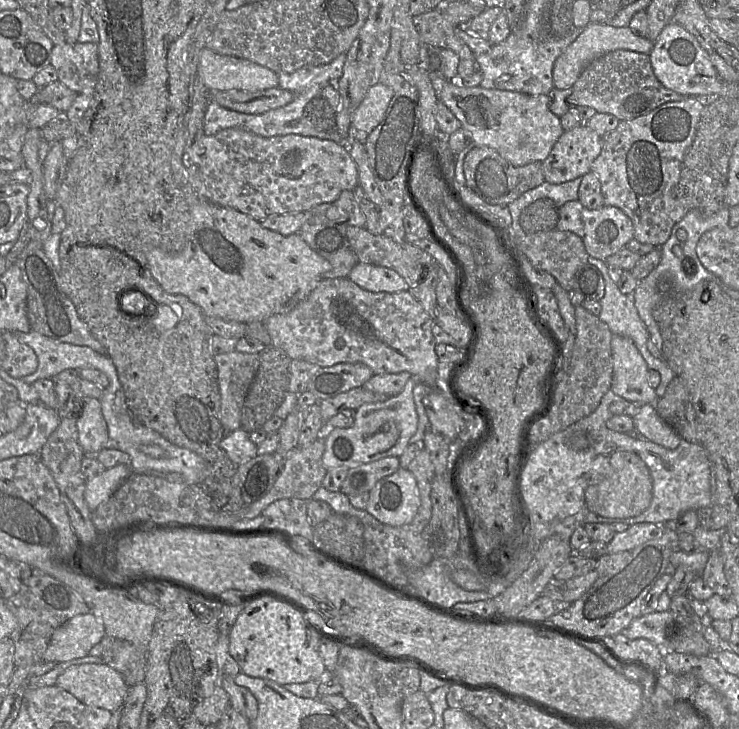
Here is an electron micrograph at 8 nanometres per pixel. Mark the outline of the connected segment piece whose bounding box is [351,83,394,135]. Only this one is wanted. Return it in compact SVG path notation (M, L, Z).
M384 84L371 87L352 115L352 128L369 135L382 121L393 95L393 90Z

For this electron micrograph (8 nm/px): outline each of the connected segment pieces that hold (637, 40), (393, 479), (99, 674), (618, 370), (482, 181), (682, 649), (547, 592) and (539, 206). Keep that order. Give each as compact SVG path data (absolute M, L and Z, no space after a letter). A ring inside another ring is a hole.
M590 22L584 27L576 39L556 59L552 76L553 84L557 89L572 88L582 71L595 59L614 50L629 50L649 54L653 48L653 41L647 37L635 35L628 27L614 27L605 23Z
M400 467L379 480L369 491L365 510L379 522L399 527L409 524L419 507L416 479L407 468Z
M78 664L64 670L57 678L55 685L71 693L80 702L111 712L120 709L128 692L124 677L107 664Z
M613 334L611 340L613 375L610 389L629 402L653 405L658 395L649 385L649 368L631 339Z
M475 146L464 160L465 186L483 201L495 206L508 206L525 192L545 182L542 162L533 162L524 166L514 166L506 161L497 151Z
M670 610L635 618L621 633L630 640L647 639L666 651L695 656L714 654L703 635L702 626L687 622Z
M596 569L567 581L554 581L552 578L542 592L542 596L552 600L573 603L591 588L596 579Z
M538 199L523 209L519 224L526 235L553 230L559 220L558 209L551 199Z

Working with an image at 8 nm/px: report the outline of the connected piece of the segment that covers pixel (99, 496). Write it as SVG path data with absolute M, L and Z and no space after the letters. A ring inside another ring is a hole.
M117 465L86 480L84 500L90 511L107 501L133 473L130 465Z

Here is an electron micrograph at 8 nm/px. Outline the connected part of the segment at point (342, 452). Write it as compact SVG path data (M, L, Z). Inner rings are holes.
M411 376L403 390L384 401L366 403L354 414L354 423L349 428L326 429L323 433L325 451L322 464L327 469L353 468L379 459L400 457L417 429L418 416L413 399L413 390L419 379Z

